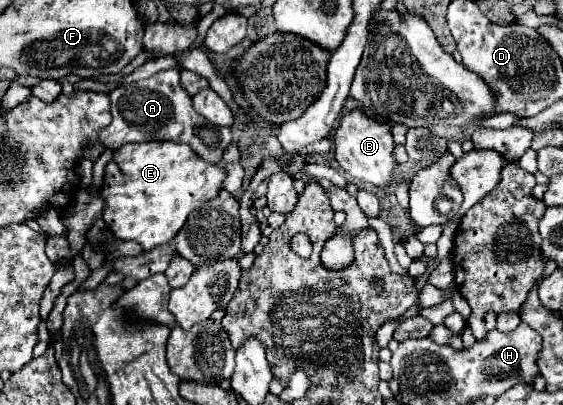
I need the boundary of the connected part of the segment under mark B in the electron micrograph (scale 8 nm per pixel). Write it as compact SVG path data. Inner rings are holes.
M362 110L346 112L338 126L334 128L334 156L344 172L348 172L352 178L370 182L378 188L386 188L392 180L392 170L396 166L396 160L392 156L394 140L390 134L388 122L378 122L370 116L366 116Z

